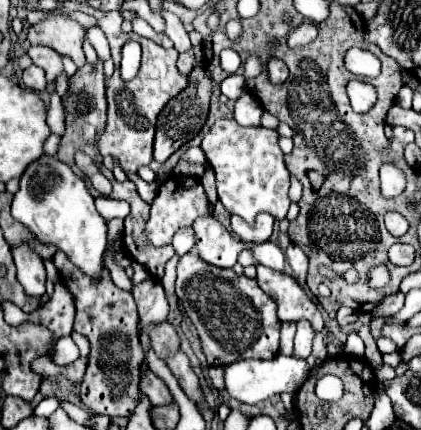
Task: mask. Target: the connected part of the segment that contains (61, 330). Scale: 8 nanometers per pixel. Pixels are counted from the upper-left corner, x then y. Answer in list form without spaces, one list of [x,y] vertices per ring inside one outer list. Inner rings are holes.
[[[60,282],[54,288],[54,294],[50,296],[48,304],[44,304],[40,310],[38,324],[46,326],[52,332],[52,346],[58,338],[72,334],[72,322],[74,322],[74,300],[72,294],[62,286]]]

